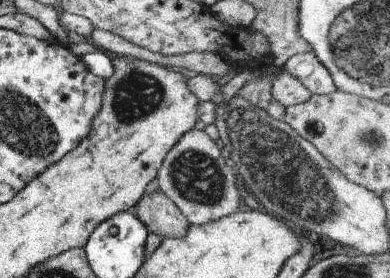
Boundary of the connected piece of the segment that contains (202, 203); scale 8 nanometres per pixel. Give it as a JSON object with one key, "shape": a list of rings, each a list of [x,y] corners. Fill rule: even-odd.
{"shape":[[[204,130],[184,134],[163,159],[155,185],[177,205],[191,225],[201,226],[235,214],[243,206],[236,187],[239,179],[226,164],[223,152]]]}

